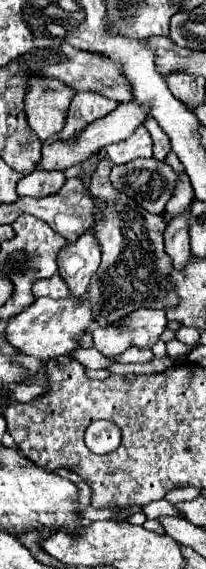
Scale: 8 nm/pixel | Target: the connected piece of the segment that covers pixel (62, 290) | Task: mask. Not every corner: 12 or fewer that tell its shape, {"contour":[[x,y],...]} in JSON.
{"contour":[[59,274],[35,282],[33,294],[65,298],[69,292]]}

